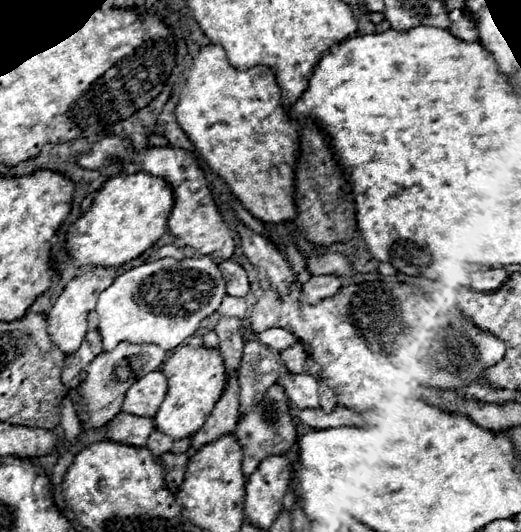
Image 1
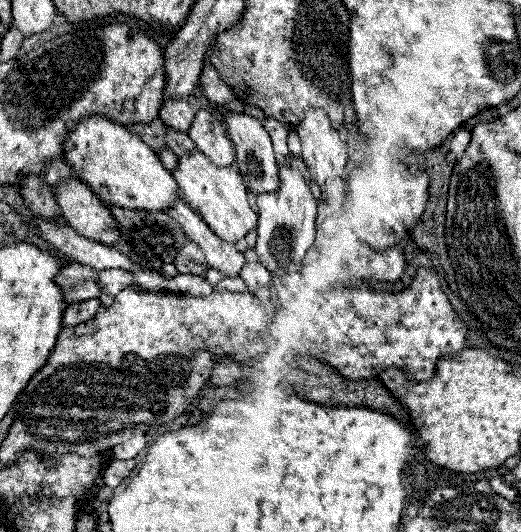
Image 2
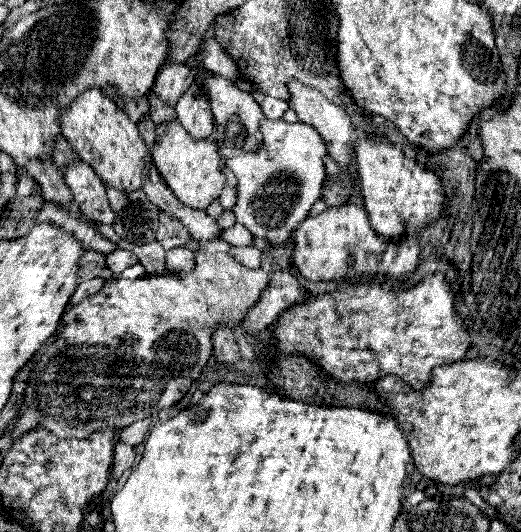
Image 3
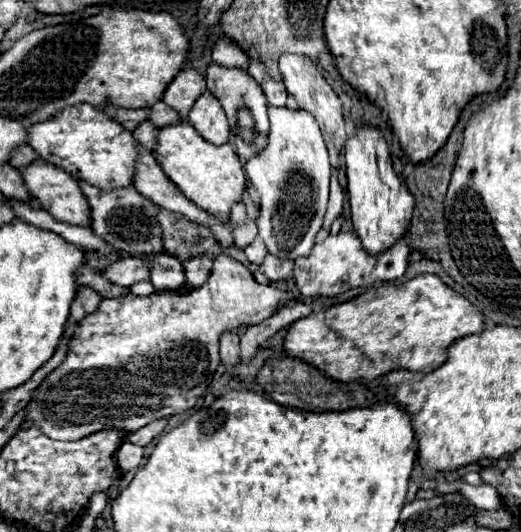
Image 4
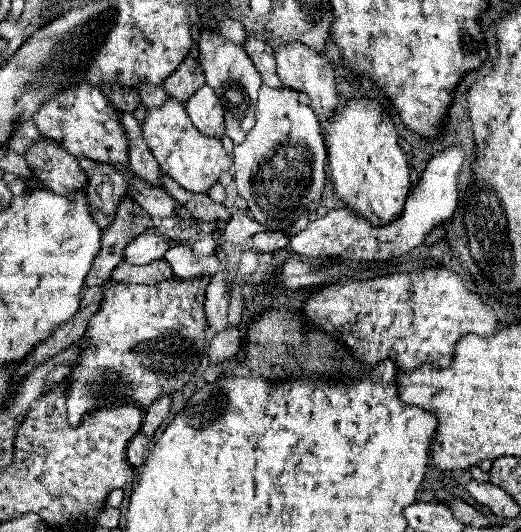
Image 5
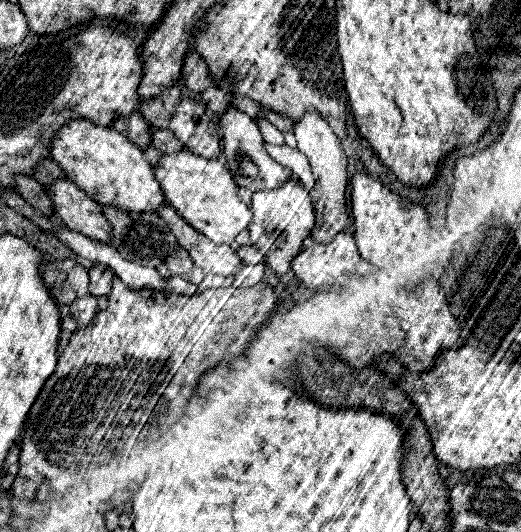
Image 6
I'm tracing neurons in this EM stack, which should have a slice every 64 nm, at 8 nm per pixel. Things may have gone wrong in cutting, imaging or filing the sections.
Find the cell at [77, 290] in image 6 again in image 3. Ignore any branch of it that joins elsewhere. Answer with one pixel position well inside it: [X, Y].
[93, 265]

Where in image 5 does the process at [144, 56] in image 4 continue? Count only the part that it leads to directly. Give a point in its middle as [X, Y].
[129, 37]

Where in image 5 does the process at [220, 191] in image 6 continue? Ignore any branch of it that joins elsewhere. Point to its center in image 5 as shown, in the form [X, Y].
[195, 161]

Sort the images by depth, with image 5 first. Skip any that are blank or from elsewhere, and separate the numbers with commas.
5, 1, 4, 3, 2, 6

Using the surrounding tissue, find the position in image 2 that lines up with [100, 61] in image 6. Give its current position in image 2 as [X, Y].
[121, 63]

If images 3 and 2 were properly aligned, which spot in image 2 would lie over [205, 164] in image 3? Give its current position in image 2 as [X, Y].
[231, 191]

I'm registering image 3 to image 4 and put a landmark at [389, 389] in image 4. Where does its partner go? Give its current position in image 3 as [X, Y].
[389, 393]

